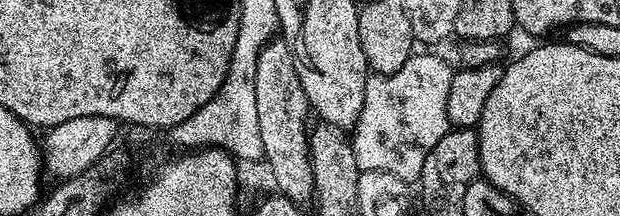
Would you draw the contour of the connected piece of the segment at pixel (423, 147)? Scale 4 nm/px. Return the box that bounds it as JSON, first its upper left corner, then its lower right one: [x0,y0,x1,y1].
[351,52,455,182]

